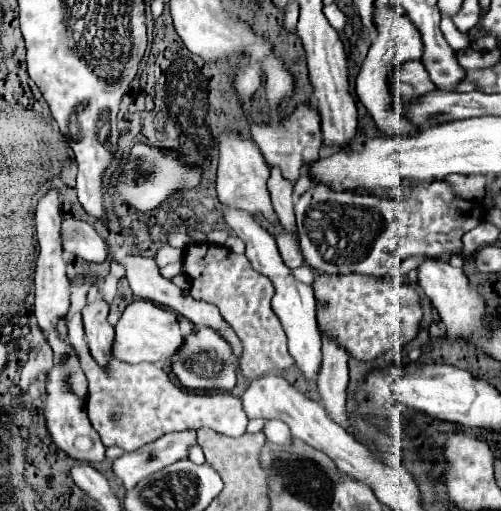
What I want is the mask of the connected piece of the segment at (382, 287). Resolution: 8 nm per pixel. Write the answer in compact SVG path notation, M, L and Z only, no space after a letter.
M317 274L319 278L315 280L315 298L325 304L325 308L317 310L319 328L325 334L333 334L337 342L359 360L373 360L377 354L387 350L393 350L399 360L403 344L417 336L423 316L415 288L401 280L381 282L373 276Z

